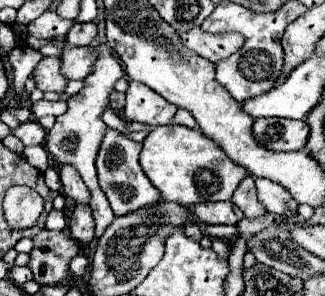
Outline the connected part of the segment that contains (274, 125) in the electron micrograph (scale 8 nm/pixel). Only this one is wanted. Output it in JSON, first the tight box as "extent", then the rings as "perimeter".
{"extent":[253,117,309,151],"perimeter":[[[277,117],[255,119],[253,137],[269,151],[299,151],[309,137],[305,121],[287,121]]]}

